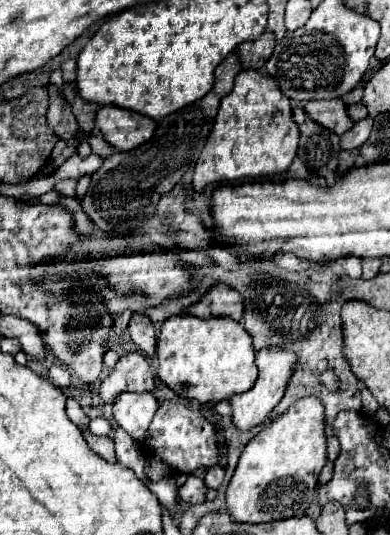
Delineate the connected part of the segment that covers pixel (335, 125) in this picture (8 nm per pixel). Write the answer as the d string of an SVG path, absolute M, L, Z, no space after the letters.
M324 99L324 101L308 101L306 113L312 121L322 127L334 131L336 135L344 135L352 129L354 121L346 113L346 103L342 99Z

